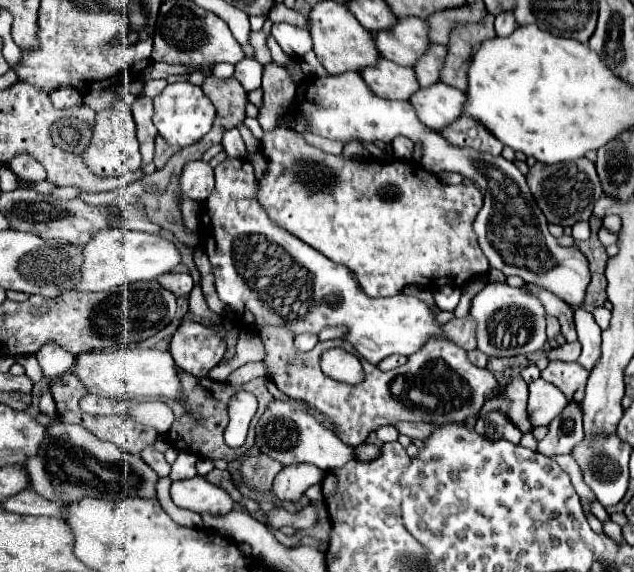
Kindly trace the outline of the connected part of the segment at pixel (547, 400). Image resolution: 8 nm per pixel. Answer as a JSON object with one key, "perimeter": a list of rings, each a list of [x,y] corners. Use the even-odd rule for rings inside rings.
{"perimeter":[[[537,378],[529,384],[529,404],[527,404],[527,414],[531,426],[547,426],[561,410],[567,406],[567,398],[563,392],[545,382],[543,378]]]}

